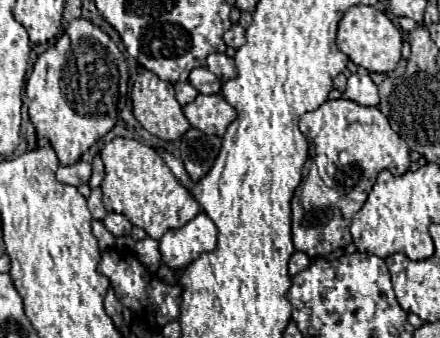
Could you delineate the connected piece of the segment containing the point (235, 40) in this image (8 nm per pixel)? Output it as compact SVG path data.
M234 23L234 25L224 33L224 43L226 43L228 47L234 47L234 49L242 47L242 45L246 43L246 39L244 39L244 29L242 29L238 23Z

